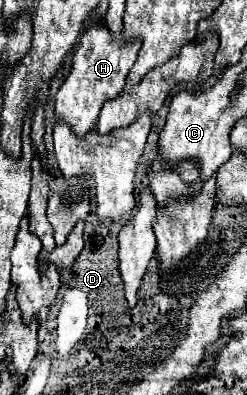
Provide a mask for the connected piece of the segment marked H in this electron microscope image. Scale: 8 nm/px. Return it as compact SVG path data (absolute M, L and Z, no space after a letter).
M105 22L89 26L73 52L71 74L63 80L55 96L55 122L69 124L73 134L79 138L87 136L97 124L103 102L113 100L123 92L125 72L133 66L133 56L137 56L137 44L129 44L129 48L125 48L125 44L121 44L121 36L113 40Z

